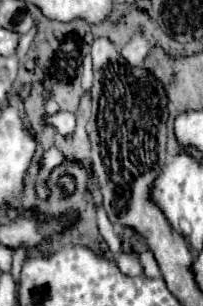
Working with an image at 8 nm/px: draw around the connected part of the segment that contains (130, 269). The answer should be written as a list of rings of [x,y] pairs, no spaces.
[[[135,249],[123,251],[123,253],[119,255],[119,259],[117,259],[117,265],[119,265],[119,269],[121,269],[125,275],[131,275],[131,277],[143,273],[143,265],[141,265],[141,259],[139,259],[139,255],[137,255]]]

